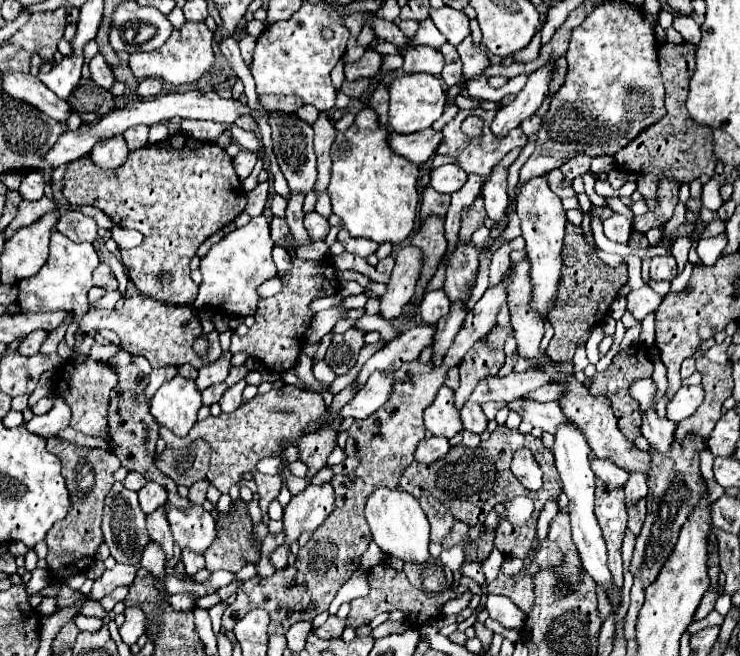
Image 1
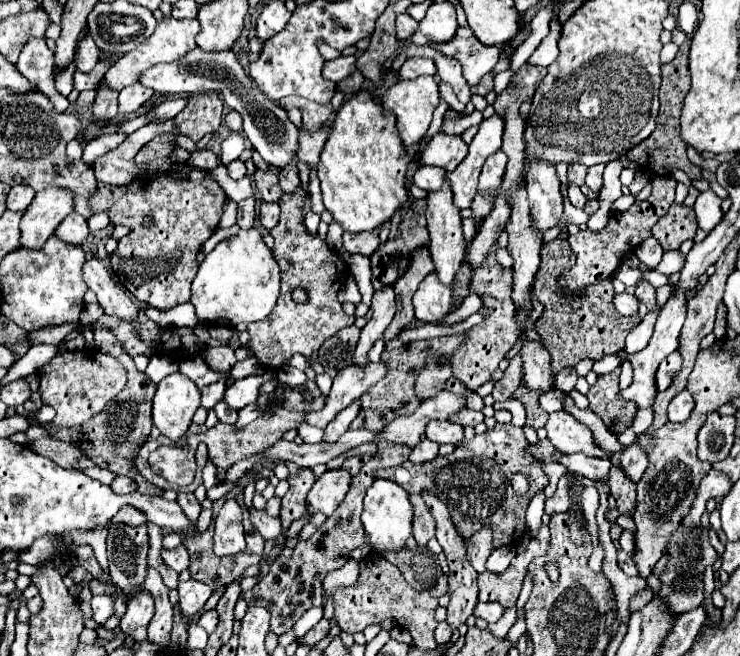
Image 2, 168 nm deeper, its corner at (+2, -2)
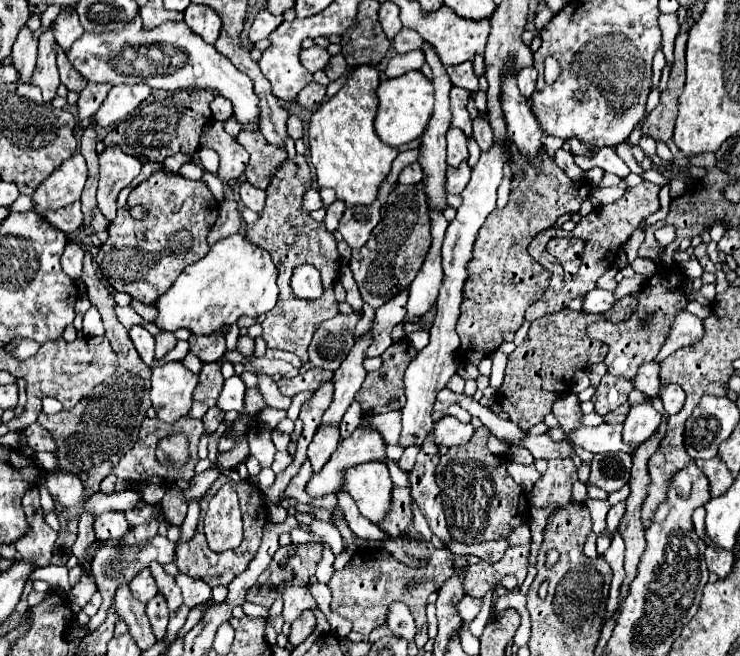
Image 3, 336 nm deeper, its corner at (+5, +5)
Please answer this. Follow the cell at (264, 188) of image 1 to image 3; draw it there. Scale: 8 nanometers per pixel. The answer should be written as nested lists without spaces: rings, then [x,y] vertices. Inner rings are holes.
[[[224,201],[220,205],[220,217],[216,221],[216,225],[212,227],[210,235],[208,235],[208,245],[216,243],[222,237],[228,237],[232,233],[240,231],[240,223],[242,223],[242,215],[238,211],[238,203],[236,201]]]

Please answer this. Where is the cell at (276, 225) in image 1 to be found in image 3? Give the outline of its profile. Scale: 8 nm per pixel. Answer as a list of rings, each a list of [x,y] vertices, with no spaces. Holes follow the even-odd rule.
[[[240,183],[240,199],[244,203],[244,207],[262,213],[264,211],[264,203],[266,203],[266,193],[250,183]]]

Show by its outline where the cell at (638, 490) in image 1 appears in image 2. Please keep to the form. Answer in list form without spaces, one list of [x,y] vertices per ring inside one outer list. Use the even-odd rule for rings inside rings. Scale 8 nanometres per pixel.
[[[639,436],[635,438],[633,444],[625,446],[625,450],[619,456],[615,456],[613,460],[617,460],[621,464],[621,468],[625,470],[625,474],[629,478],[633,478],[633,482],[639,482],[647,468],[647,454],[645,454],[645,450],[641,450]]]

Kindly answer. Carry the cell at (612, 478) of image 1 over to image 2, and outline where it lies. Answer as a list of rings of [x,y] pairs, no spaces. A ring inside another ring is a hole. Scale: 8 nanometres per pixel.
[[[561,454],[559,462],[569,470],[585,478],[607,478],[609,476],[609,460],[603,458],[589,458],[585,454]]]

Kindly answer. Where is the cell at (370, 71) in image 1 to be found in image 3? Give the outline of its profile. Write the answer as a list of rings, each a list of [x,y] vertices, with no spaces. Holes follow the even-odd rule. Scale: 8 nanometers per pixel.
[[[314,45],[314,47],[310,47],[310,49],[304,49],[302,55],[300,55],[300,59],[302,59],[302,65],[304,65],[310,73],[316,73],[316,71],[324,69],[324,67],[330,63],[332,55],[328,53],[328,49]]]

